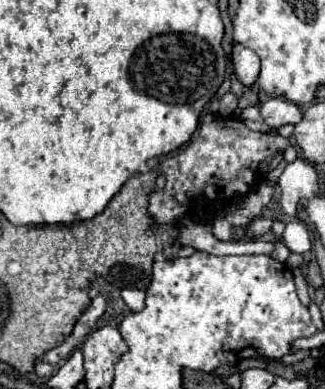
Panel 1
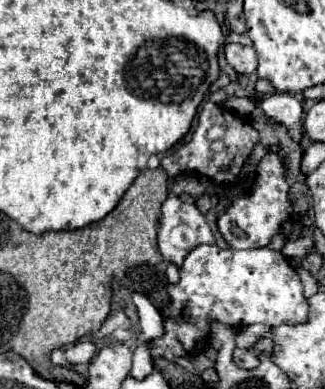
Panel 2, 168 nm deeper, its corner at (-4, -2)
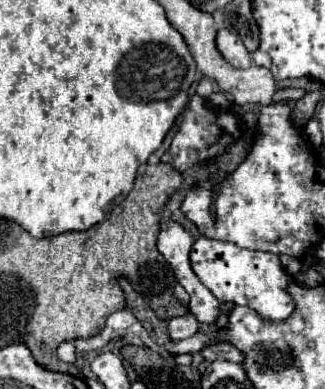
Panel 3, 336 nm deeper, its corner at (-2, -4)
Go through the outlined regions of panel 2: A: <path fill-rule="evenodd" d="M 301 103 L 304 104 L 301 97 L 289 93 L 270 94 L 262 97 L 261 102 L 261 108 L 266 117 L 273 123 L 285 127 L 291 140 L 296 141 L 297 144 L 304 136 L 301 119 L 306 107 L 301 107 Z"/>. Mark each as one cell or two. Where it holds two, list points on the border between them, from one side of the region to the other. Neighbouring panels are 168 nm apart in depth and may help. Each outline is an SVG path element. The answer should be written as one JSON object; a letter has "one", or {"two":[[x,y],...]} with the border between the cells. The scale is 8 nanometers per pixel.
{"A":"one"}

